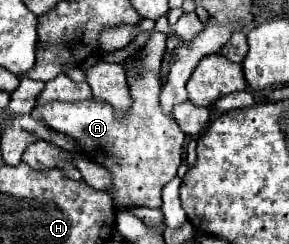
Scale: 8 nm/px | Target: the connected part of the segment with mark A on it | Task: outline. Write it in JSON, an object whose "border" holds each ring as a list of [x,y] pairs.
{"border":[[[152,32],[148,42],[142,46],[138,60],[126,60],[126,80],[130,88],[132,106],[118,116],[108,102],[88,98],[82,102],[48,102],[38,104],[32,110],[36,120],[46,122],[54,132],[72,138],[80,146],[80,156],[104,166],[112,174],[112,188],[108,194],[114,198],[118,208],[160,208],[160,190],[168,184],[180,166],[182,146],[186,134],[180,130],[176,120],[160,110],[160,64],[166,52],[166,34]]]}

